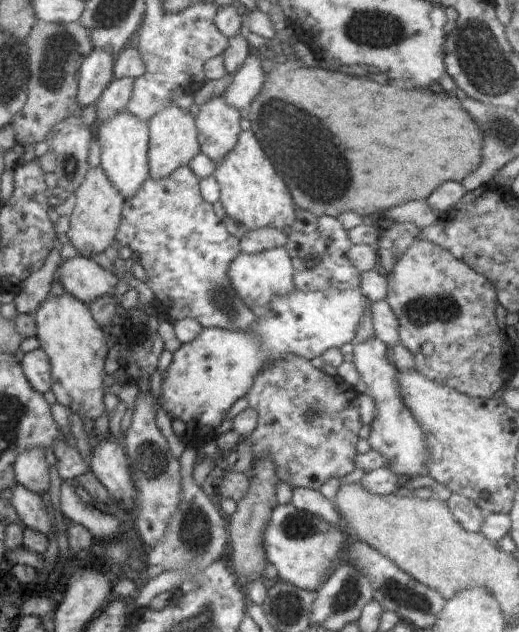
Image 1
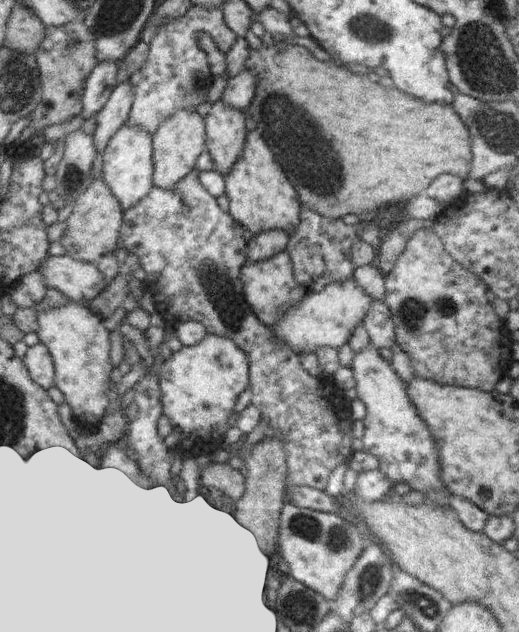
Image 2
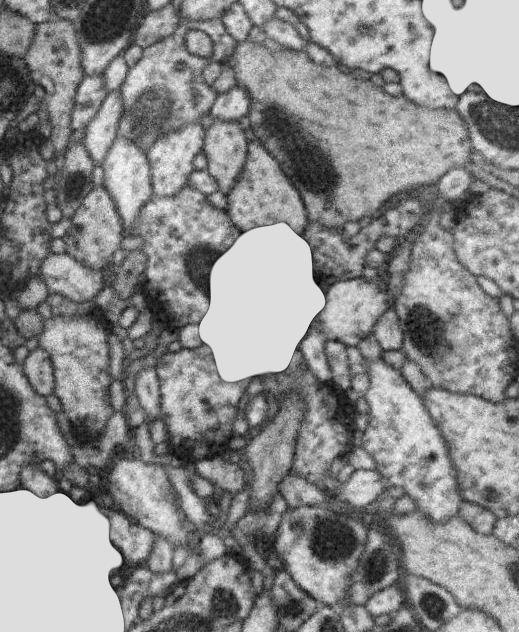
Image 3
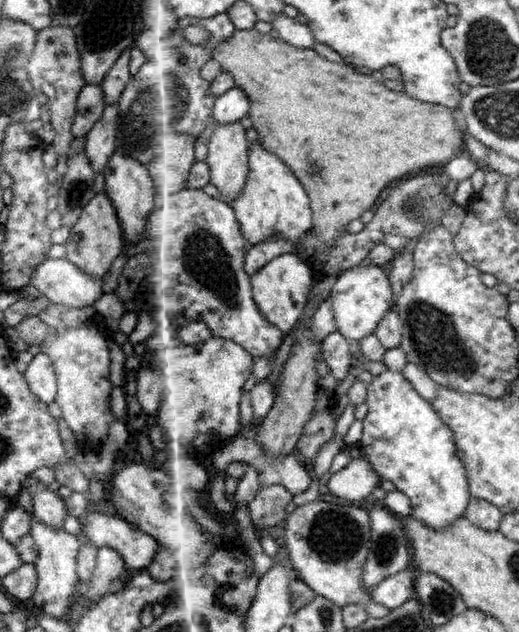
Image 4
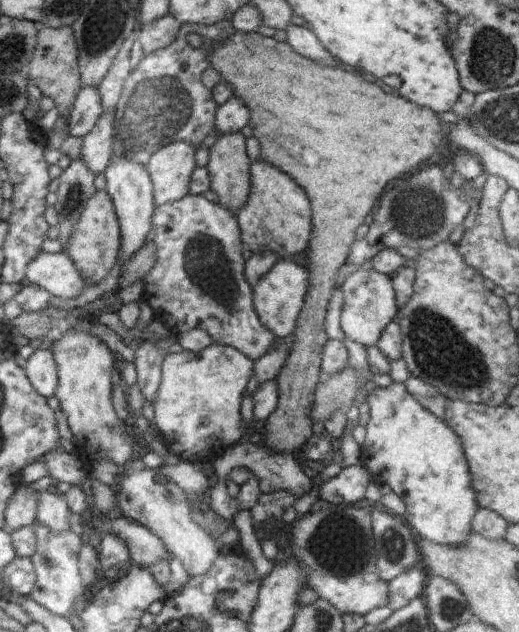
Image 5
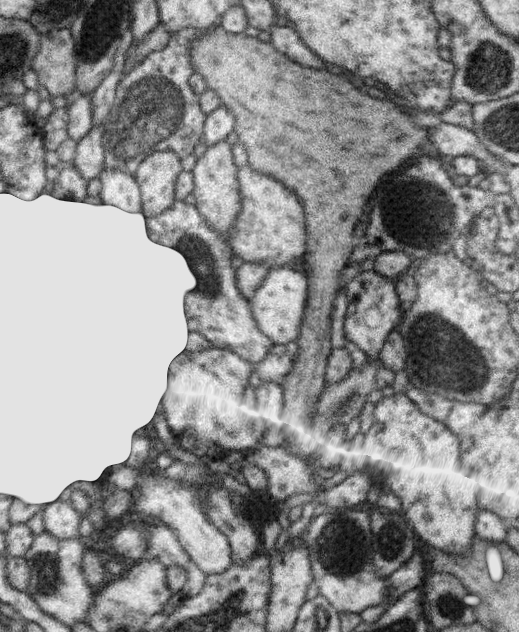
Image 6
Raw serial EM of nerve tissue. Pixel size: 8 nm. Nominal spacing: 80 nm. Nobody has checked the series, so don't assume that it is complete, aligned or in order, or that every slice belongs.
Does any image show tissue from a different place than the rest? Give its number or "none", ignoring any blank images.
none

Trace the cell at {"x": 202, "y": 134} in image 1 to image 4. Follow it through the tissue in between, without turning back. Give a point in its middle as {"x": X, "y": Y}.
{"x": 228, "y": 151}

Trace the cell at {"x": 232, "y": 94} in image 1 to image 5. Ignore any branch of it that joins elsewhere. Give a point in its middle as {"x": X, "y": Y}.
{"x": 234, "y": 116}

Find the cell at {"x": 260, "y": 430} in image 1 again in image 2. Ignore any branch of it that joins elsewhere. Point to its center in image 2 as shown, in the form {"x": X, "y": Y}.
{"x": 196, "y": 255}

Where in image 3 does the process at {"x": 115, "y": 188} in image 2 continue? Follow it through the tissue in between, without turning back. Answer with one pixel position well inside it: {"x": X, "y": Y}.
{"x": 128, "y": 178}

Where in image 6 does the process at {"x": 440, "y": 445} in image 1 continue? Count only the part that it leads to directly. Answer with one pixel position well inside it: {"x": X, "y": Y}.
{"x": 512, "y": 451}

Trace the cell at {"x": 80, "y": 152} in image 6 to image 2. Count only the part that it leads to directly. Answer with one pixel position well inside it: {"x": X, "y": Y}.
{"x": 115, "y": 115}

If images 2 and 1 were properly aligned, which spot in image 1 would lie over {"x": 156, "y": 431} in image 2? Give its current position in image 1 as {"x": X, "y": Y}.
{"x": 155, "y": 433}

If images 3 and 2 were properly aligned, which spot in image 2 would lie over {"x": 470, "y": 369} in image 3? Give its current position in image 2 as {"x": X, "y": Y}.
{"x": 464, "y": 362}

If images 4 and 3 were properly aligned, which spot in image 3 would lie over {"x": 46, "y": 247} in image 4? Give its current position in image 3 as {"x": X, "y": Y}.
{"x": 46, "y": 241}

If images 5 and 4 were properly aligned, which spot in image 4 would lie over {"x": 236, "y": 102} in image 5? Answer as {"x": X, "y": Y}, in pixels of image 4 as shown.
{"x": 236, "y": 96}

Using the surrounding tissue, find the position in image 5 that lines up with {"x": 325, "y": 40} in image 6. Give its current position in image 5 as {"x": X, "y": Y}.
{"x": 345, "y": 40}

